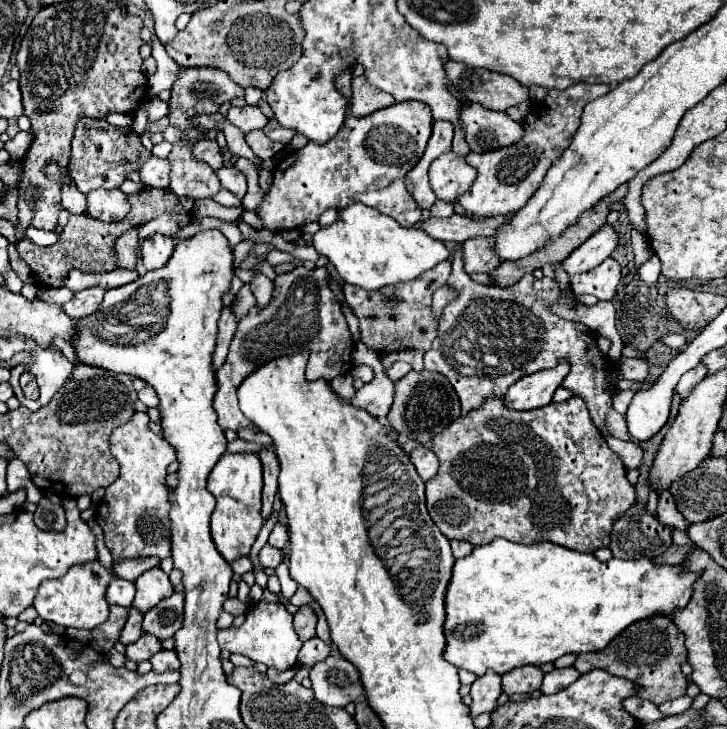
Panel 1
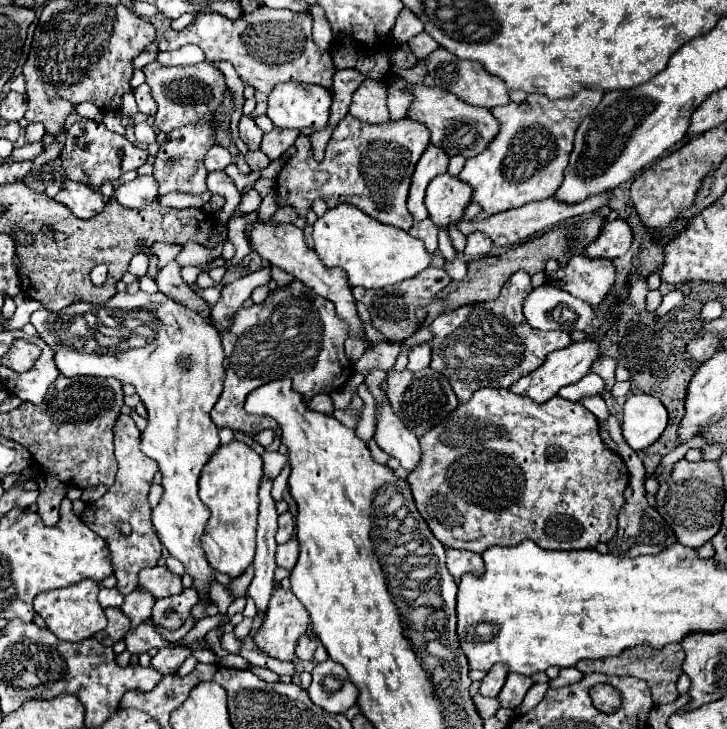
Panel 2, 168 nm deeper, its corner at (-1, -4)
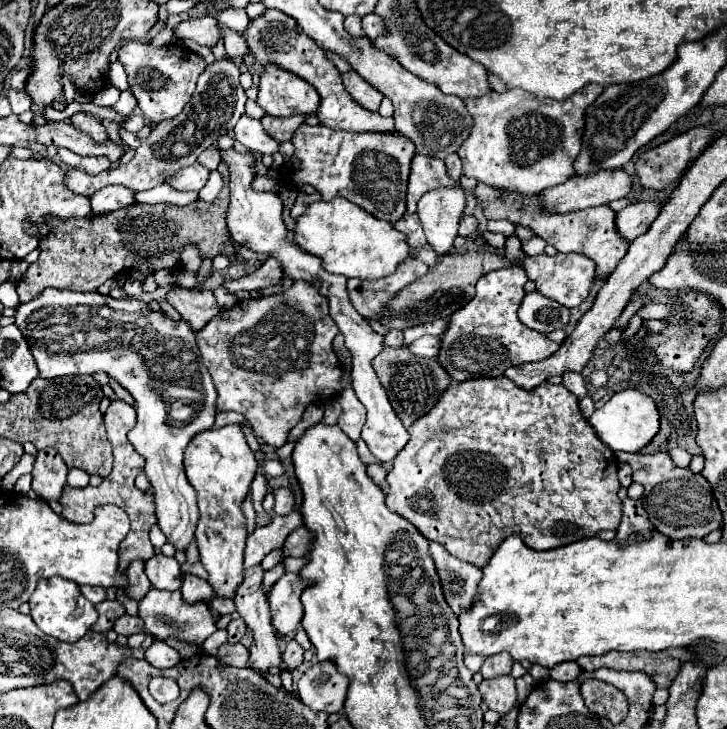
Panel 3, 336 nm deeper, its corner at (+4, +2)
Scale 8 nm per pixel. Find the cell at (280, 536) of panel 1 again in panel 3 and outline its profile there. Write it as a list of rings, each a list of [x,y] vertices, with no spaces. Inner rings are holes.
[[[277,488],[275,490],[275,506],[273,506],[273,512],[279,514],[279,516],[285,516],[285,514],[291,514],[293,512],[293,494],[289,488]]]

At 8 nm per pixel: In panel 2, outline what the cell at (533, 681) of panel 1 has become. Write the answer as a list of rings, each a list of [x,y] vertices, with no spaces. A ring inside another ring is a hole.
[[[510,672],[504,688],[502,688],[500,694],[498,694],[500,706],[502,706],[502,708],[516,708],[516,706],[522,702],[524,694],[528,692],[528,688],[530,688],[532,684],[534,684],[534,682],[532,682],[530,676]]]

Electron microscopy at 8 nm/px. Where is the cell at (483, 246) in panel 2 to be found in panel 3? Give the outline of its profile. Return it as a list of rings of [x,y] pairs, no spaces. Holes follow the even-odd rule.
[[[463,216],[461,222],[459,222],[459,236],[469,238],[469,236],[475,236],[475,234],[477,234],[477,220],[475,220],[475,216]]]

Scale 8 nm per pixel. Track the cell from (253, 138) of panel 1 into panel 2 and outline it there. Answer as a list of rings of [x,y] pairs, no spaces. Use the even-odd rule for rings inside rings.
[[[274,128],[272,132],[264,134],[264,140],[262,140],[262,152],[270,158],[270,160],[276,160],[280,158],[298,138],[300,130],[284,130],[284,128]]]

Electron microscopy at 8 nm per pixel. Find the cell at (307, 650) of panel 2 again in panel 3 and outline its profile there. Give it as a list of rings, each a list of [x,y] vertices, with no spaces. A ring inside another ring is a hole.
[[[291,640],[289,644],[287,644],[287,648],[285,648],[285,652],[283,652],[283,662],[285,662],[285,670],[295,670],[299,664],[303,664],[303,648],[295,642],[295,640]]]

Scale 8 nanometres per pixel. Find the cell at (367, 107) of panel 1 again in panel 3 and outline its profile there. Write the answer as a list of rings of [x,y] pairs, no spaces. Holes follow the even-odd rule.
[[[355,70],[345,72],[341,78],[345,84],[345,90],[351,94],[351,98],[357,104],[361,104],[365,110],[371,110],[371,112],[379,110],[379,104],[383,100],[383,94],[379,90],[375,90],[371,84],[367,84]]]

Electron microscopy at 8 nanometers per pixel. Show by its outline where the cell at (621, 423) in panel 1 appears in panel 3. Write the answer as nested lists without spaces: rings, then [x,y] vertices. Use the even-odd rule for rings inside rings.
[[[569,372],[569,374],[563,374],[563,386],[575,394],[577,398],[583,398],[583,396],[589,396],[589,390],[587,390],[587,382],[583,378],[583,374],[577,374],[577,372]]]

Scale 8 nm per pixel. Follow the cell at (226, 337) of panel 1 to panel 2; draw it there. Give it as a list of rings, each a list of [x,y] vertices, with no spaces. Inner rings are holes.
[[[262,268],[224,286],[220,300],[216,302],[216,306],[212,306],[212,320],[216,320],[218,328],[228,328],[232,314],[242,306],[246,298],[250,298],[252,290],[258,286],[266,286],[268,282],[270,282],[270,268]]]

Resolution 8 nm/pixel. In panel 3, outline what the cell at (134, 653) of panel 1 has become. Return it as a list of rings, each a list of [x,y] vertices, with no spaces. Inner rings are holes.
[[[123,614],[113,630],[121,636],[133,636],[133,634],[139,634],[139,632],[145,632],[145,626],[143,626],[143,620],[139,616],[129,616],[129,614]]]

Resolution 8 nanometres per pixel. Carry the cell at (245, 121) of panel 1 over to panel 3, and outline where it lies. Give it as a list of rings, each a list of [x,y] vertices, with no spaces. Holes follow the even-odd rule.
[[[245,114],[239,118],[239,122],[235,126],[235,140],[259,154],[273,154],[279,148],[279,144],[263,130],[261,122],[253,120]]]

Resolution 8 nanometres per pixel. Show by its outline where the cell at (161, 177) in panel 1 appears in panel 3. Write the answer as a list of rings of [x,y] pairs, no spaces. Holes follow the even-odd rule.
[[[121,184],[105,186],[91,196],[93,214],[113,212],[113,210],[119,210],[119,208],[131,206],[131,204],[135,204],[135,192],[127,186],[121,186]]]

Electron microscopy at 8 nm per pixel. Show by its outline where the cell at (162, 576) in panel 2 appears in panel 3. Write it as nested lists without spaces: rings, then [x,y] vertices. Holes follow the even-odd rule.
[[[155,554],[145,562],[145,574],[157,590],[177,590],[181,582],[181,566],[175,558],[167,558],[163,554]]]

